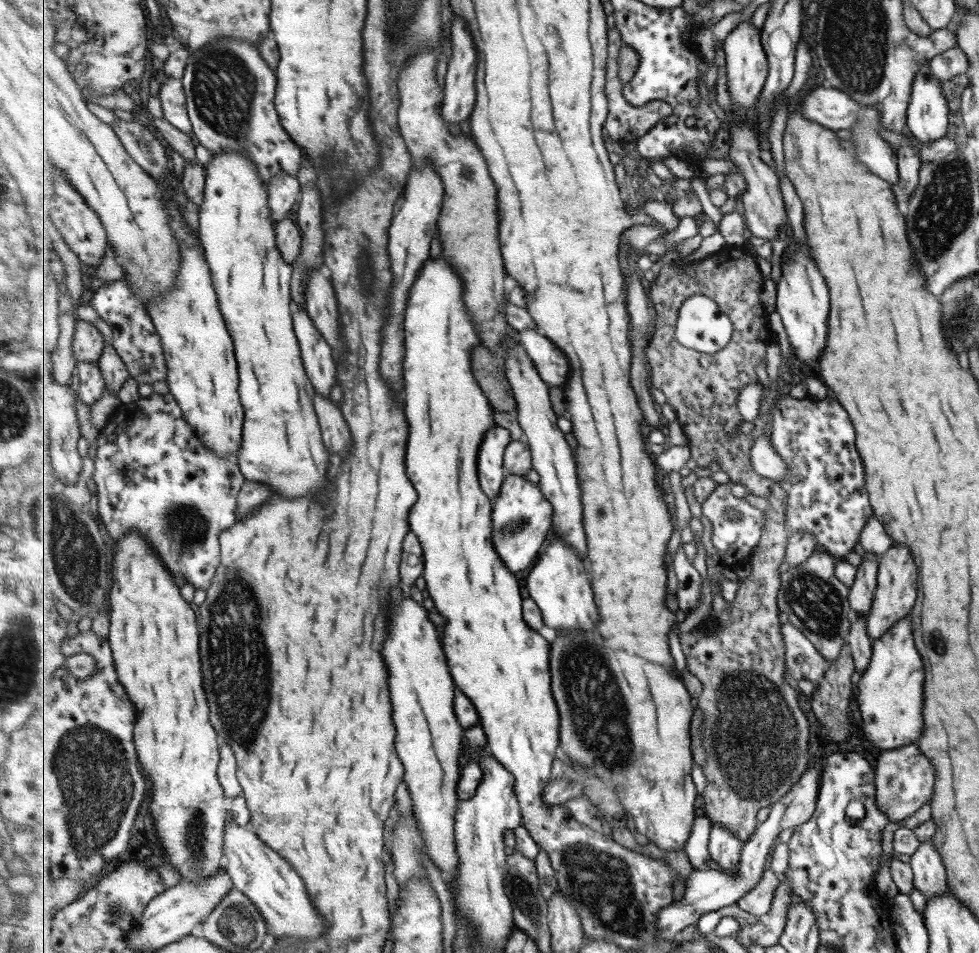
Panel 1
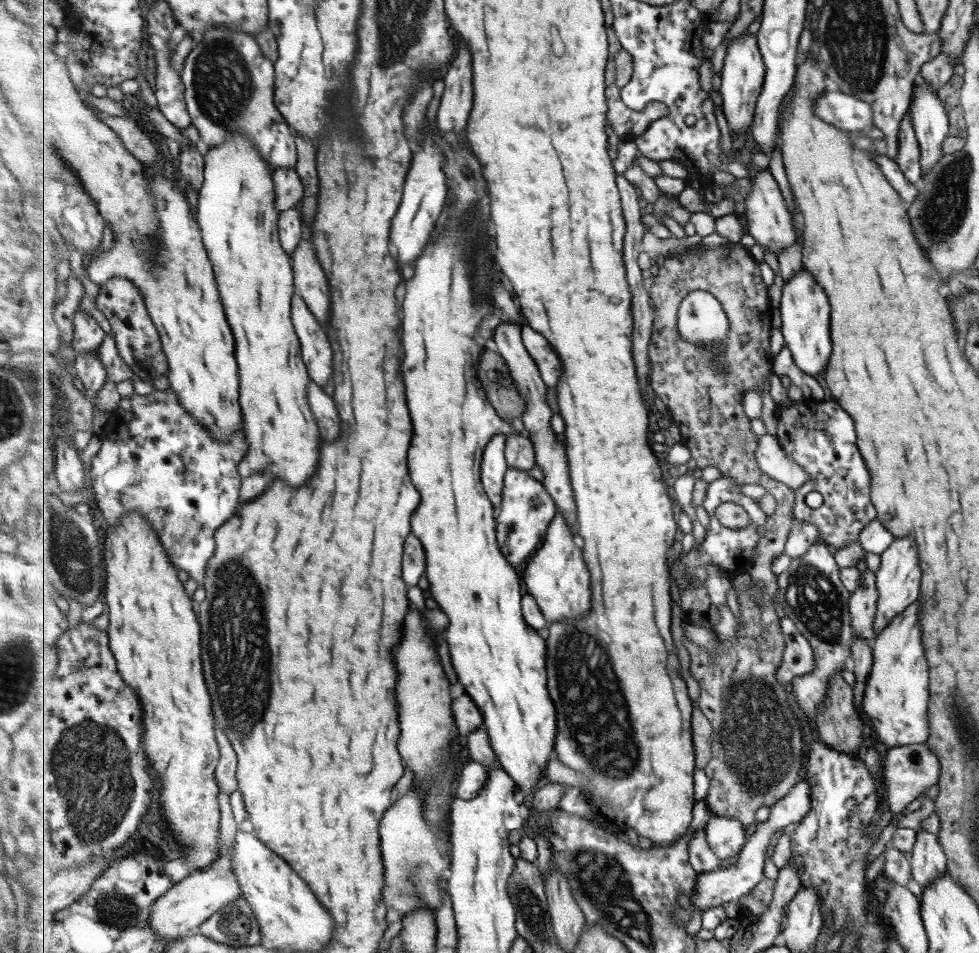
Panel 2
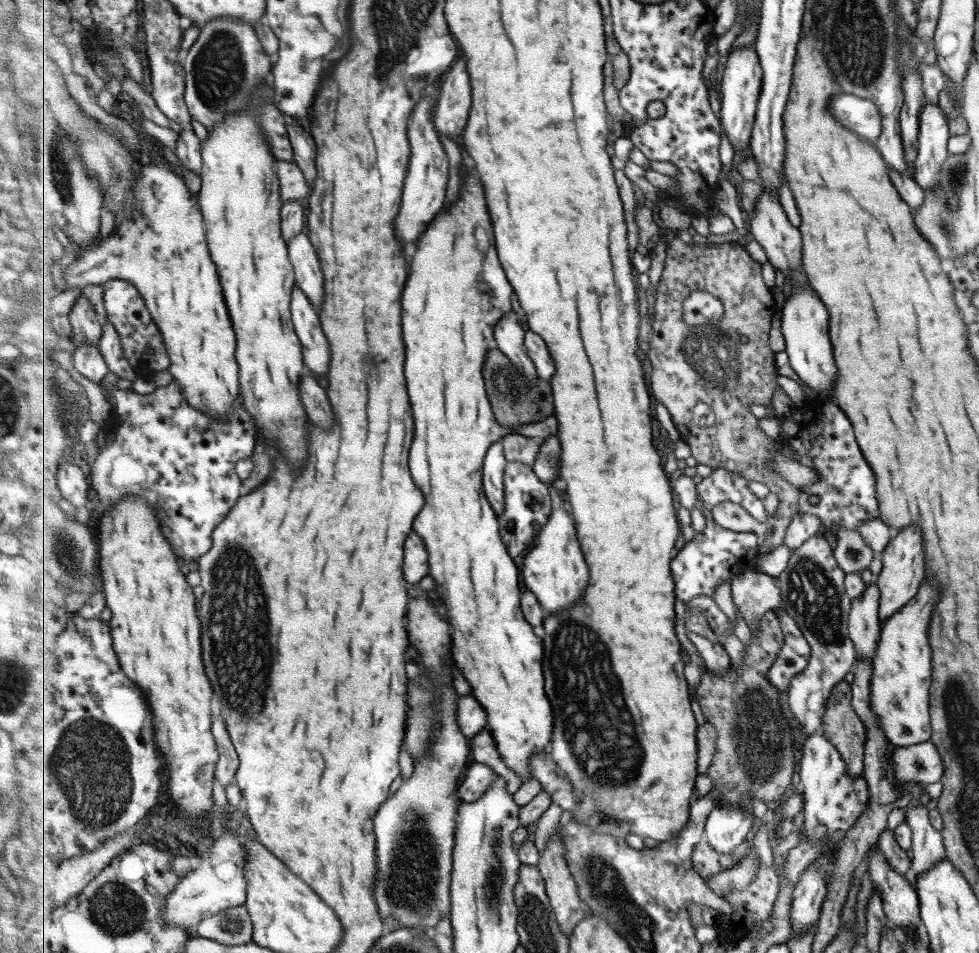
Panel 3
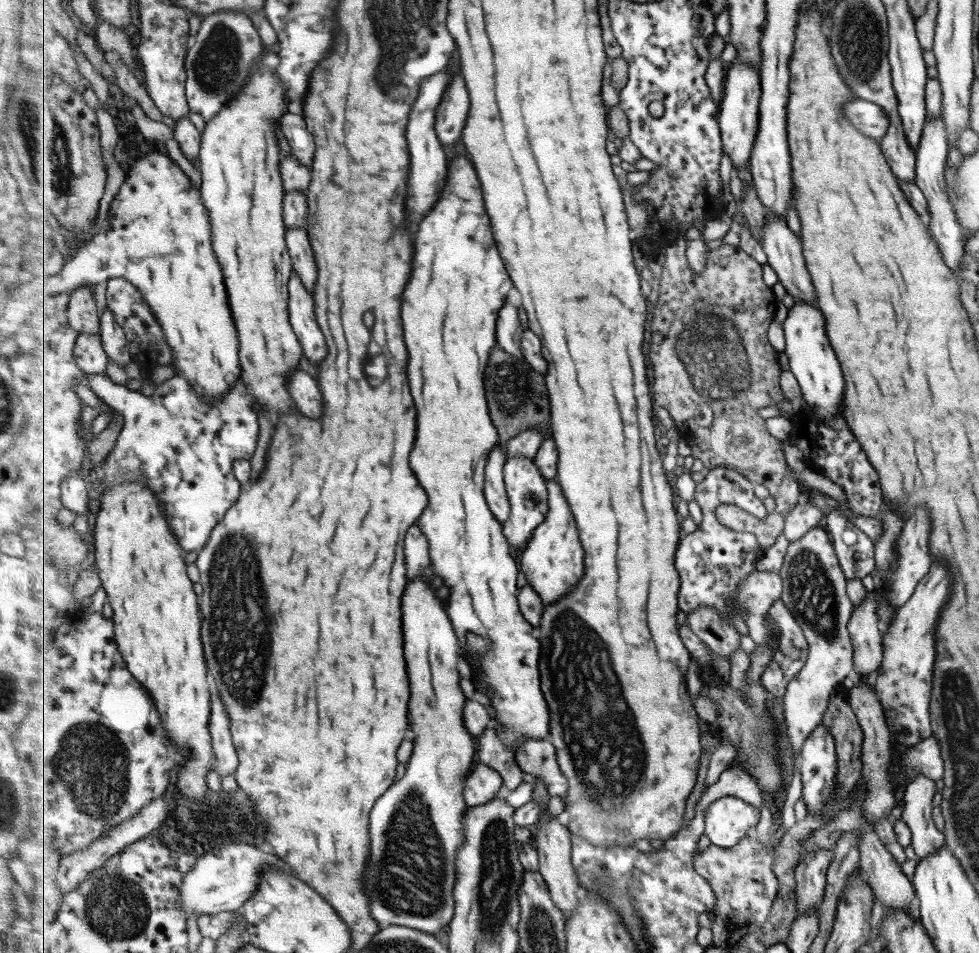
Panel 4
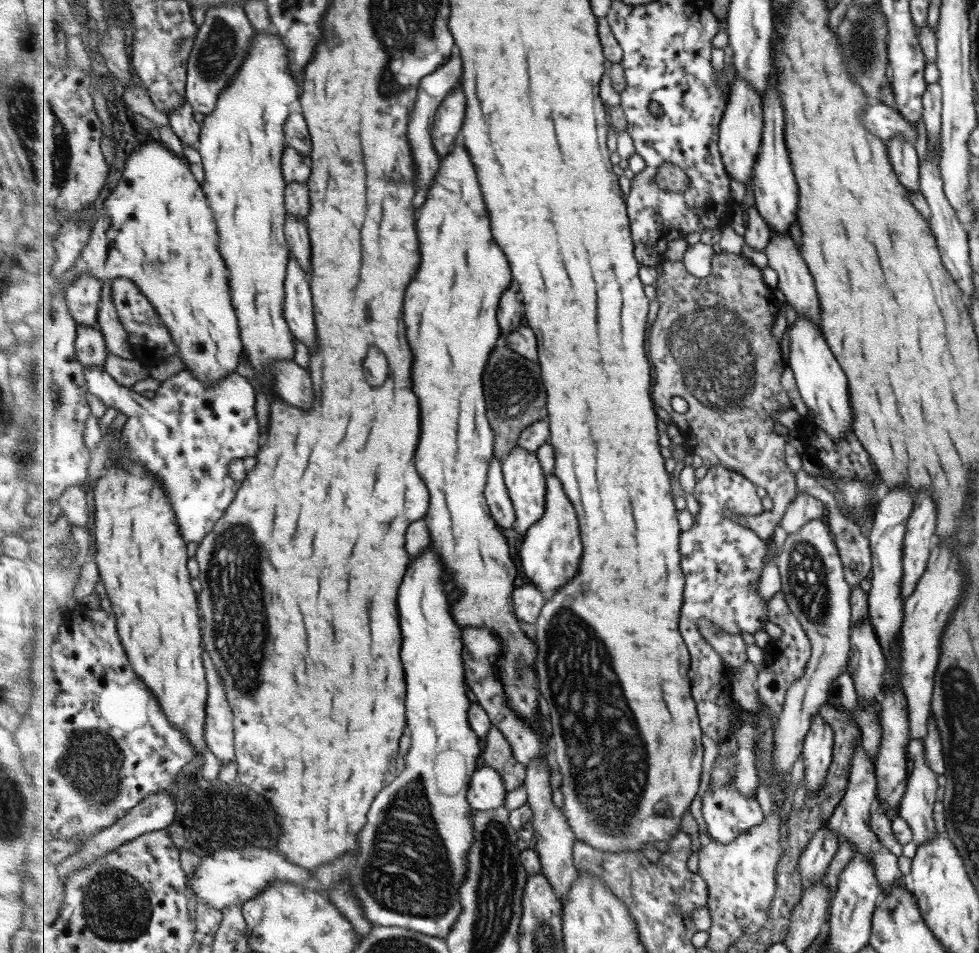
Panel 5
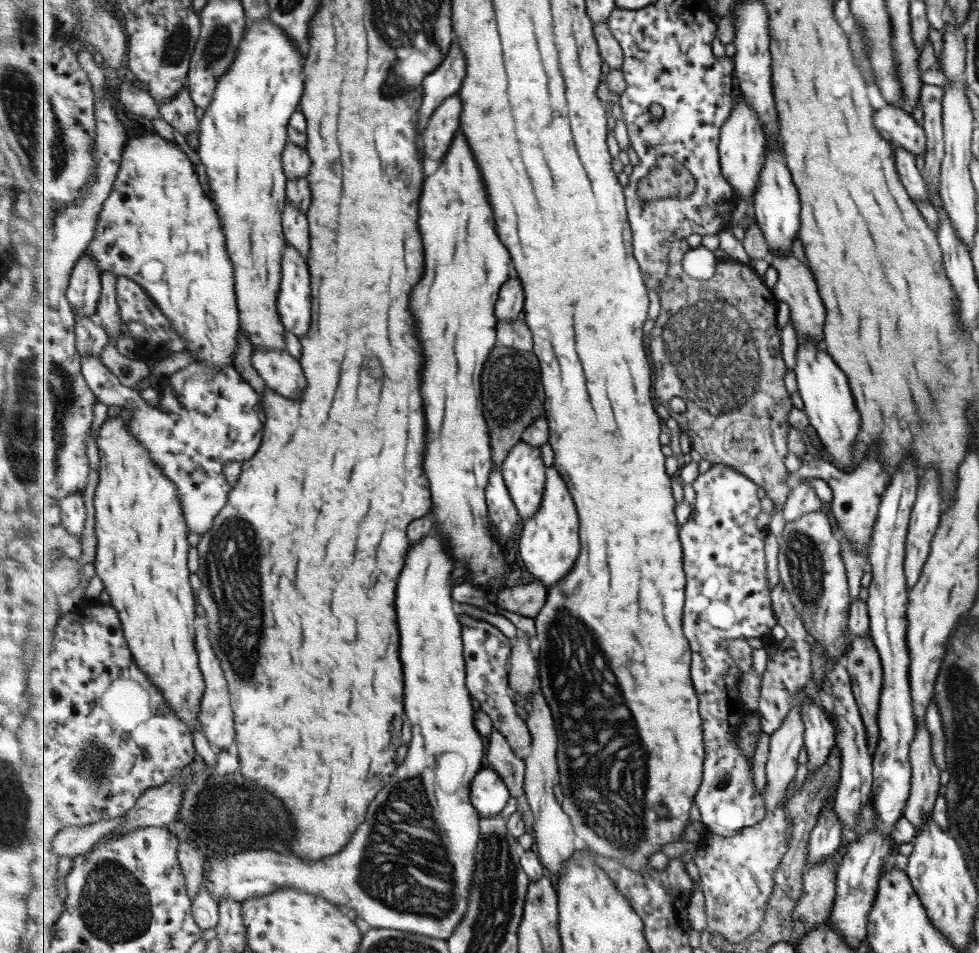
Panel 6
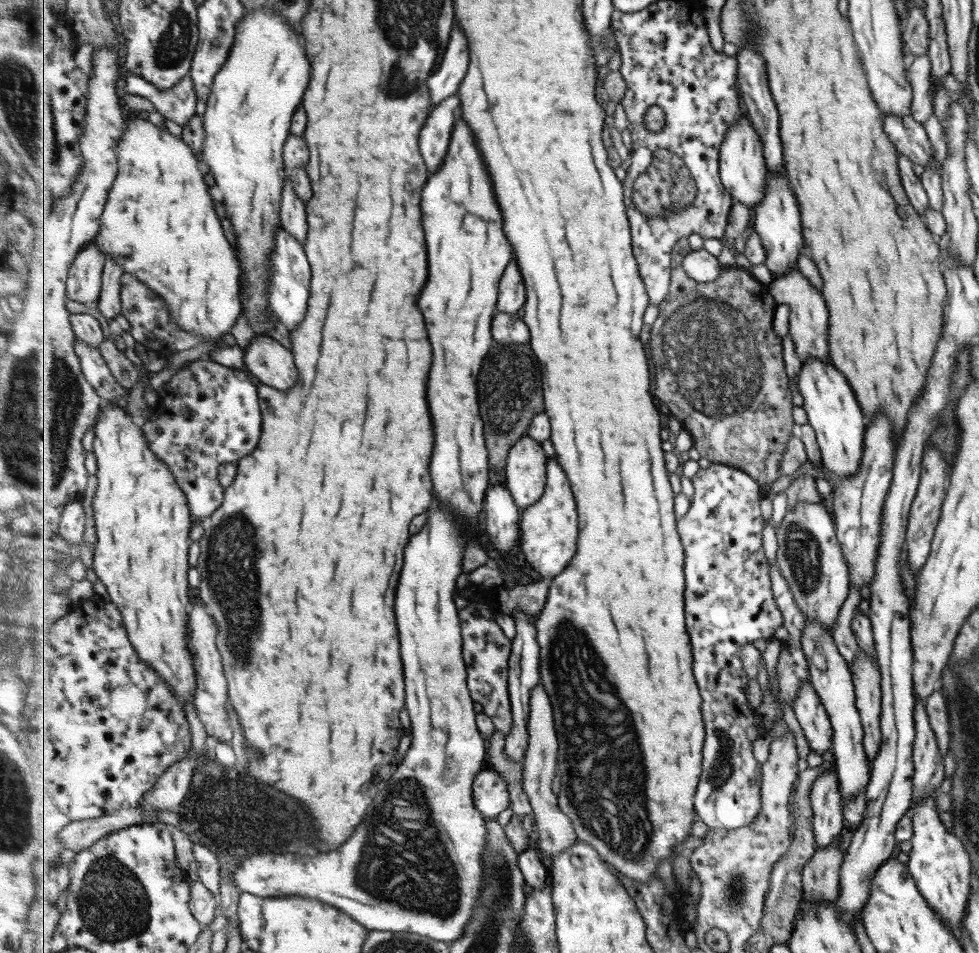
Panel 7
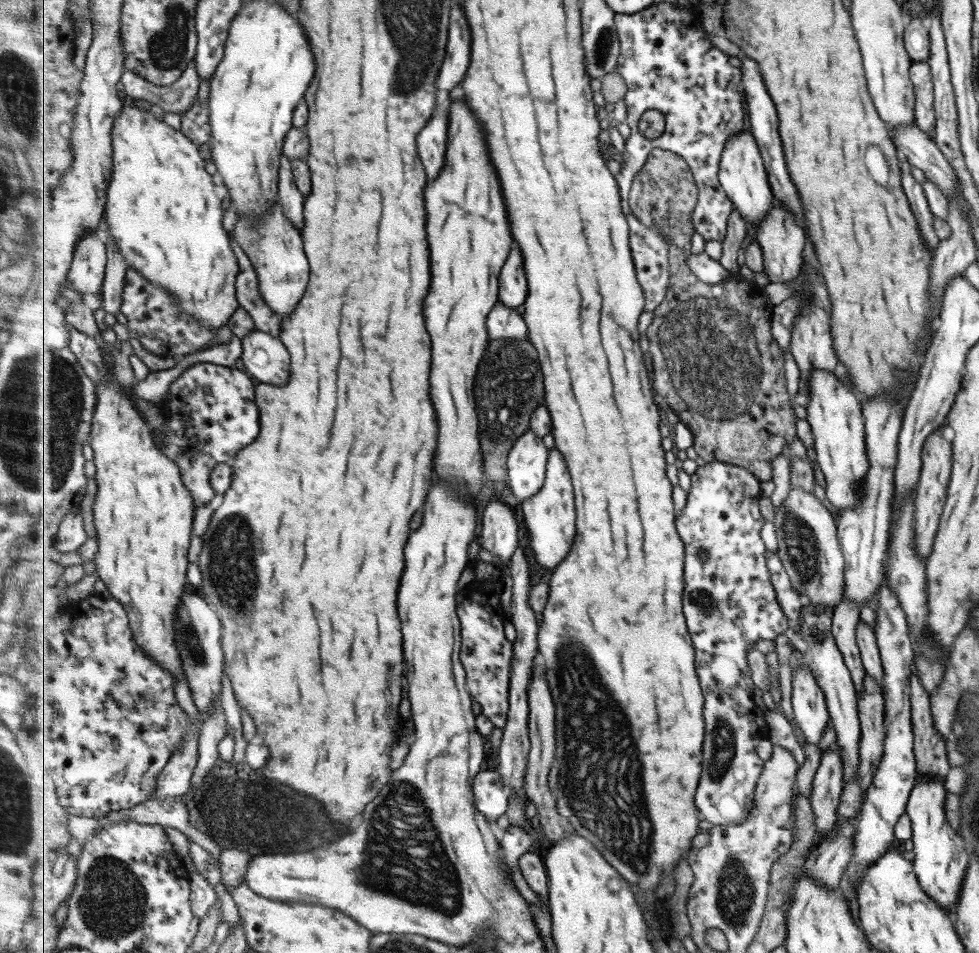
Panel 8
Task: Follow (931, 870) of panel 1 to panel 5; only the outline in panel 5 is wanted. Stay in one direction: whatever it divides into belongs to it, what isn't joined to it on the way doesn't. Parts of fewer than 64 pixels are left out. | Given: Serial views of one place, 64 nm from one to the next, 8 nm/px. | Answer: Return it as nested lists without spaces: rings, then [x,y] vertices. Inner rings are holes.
[[[922,738],[910,739],[905,750],[908,760],[912,763],[912,770],[908,774],[903,798],[899,803],[898,817],[901,817],[907,823],[909,831],[911,831],[912,843],[919,847],[919,845],[923,845],[923,843],[927,843],[929,839],[935,837],[936,830],[932,819],[932,809],[935,804],[935,792],[937,792],[938,788],[936,782],[938,775],[931,772],[924,761]]]

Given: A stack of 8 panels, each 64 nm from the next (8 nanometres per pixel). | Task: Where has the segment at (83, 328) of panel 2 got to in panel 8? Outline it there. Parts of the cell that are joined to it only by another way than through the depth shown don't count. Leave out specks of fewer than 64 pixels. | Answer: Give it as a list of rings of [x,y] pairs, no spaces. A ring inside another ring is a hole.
[[[98,229],[88,230],[88,233],[77,243],[68,282],[81,295],[99,295],[102,293],[107,263],[107,246],[99,238]]]

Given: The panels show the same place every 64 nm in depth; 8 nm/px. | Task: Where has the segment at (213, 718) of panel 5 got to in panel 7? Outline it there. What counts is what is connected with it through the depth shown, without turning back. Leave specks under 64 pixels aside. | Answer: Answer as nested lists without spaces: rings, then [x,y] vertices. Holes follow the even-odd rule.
[[[199,600],[194,601],[194,607],[190,611],[190,623],[188,624],[188,645],[193,653],[194,667],[196,668],[198,689],[194,704],[197,707],[199,718],[206,726],[206,731],[216,742],[230,742],[233,740],[233,726],[229,722],[229,710],[227,700],[230,700],[230,688],[225,672],[221,654],[217,648],[217,626],[213,616],[209,614],[207,607]]]

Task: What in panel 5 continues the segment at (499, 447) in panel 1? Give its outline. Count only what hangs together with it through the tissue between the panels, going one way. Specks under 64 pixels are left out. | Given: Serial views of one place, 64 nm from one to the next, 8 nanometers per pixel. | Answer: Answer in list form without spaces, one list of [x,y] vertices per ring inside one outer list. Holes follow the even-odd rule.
[[[496,454],[488,470],[486,499],[497,524],[505,530],[512,528],[516,522],[516,509],[504,479],[502,460]]]

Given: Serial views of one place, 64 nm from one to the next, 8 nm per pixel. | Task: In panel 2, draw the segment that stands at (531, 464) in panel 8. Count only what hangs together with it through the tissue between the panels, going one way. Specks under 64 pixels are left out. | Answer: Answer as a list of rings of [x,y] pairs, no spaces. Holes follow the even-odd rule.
[[[510,468],[504,480],[504,500],[500,513],[496,515],[497,540],[504,555],[513,567],[528,564],[548,534],[549,526],[557,513],[556,501],[545,488],[543,481],[535,480],[527,470]]]

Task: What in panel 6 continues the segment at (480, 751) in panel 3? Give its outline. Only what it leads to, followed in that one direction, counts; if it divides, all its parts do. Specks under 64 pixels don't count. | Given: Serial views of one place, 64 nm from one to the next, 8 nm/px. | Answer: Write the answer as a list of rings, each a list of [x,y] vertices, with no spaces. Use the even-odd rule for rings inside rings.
[[[494,729],[486,739],[485,763],[503,778],[511,796],[516,800],[515,811],[523,814],[525,834],[529,834],[531,829],[533,829],[534,814],[524,790],[526,762],[518,758],[505,735],[501,734],[497,729]]]

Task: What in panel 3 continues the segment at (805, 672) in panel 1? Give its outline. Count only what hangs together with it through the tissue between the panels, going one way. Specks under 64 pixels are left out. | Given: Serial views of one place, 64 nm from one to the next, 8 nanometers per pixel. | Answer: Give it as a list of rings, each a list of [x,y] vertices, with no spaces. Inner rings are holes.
[[[784,608],[775,610],[781,621],[785,633],[785,644],[777,657],[772,670],[769,671],[769,680],[781,691],[790,687],[790,682],[806,666],[810,657],[810,648],[802,637],[797,621]]]

